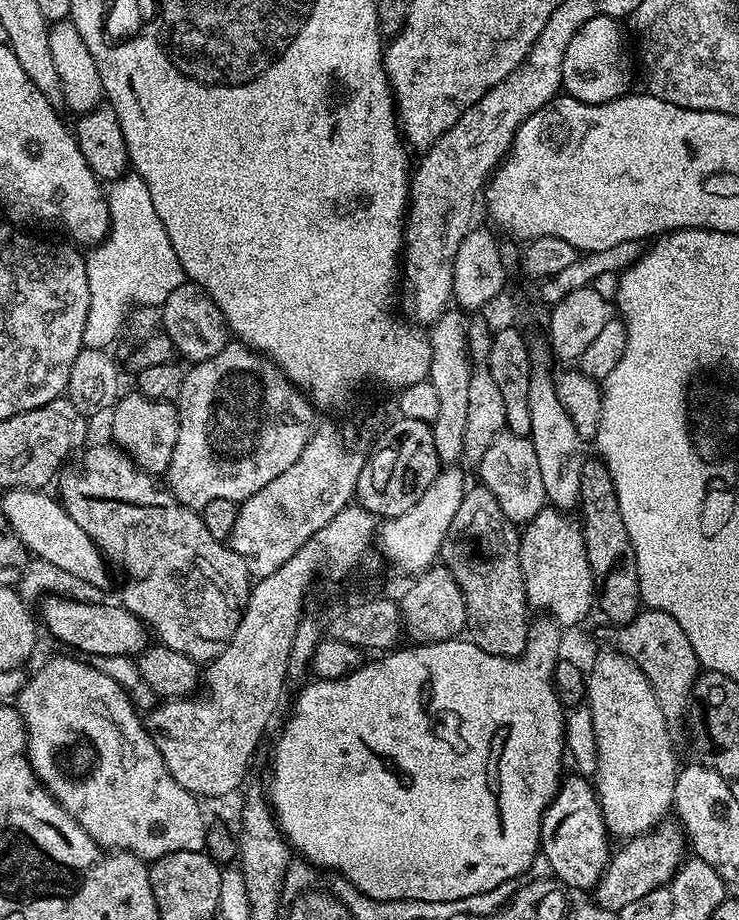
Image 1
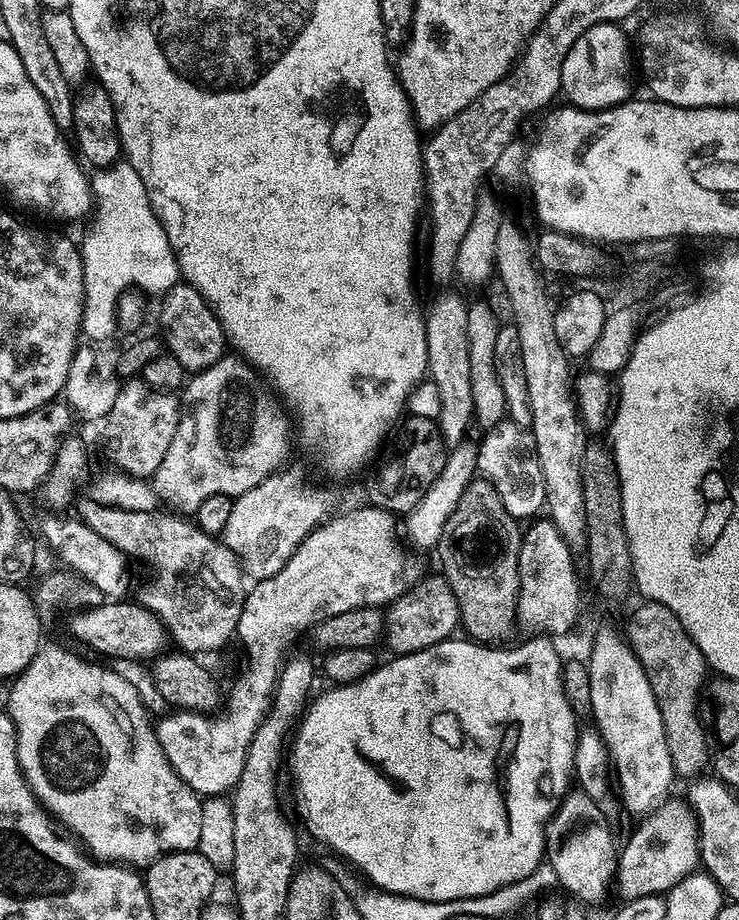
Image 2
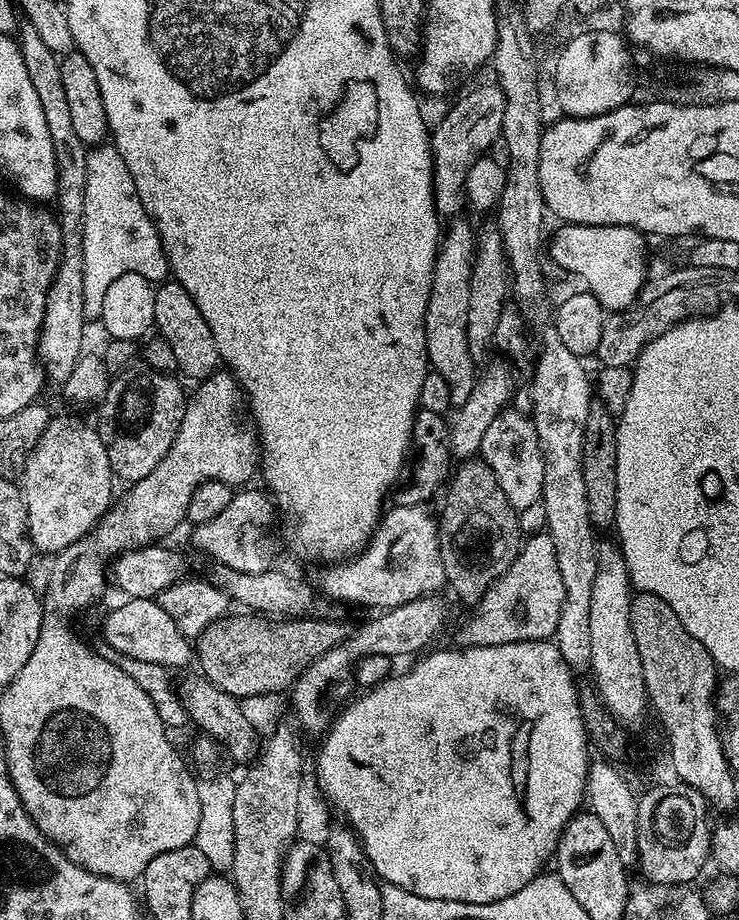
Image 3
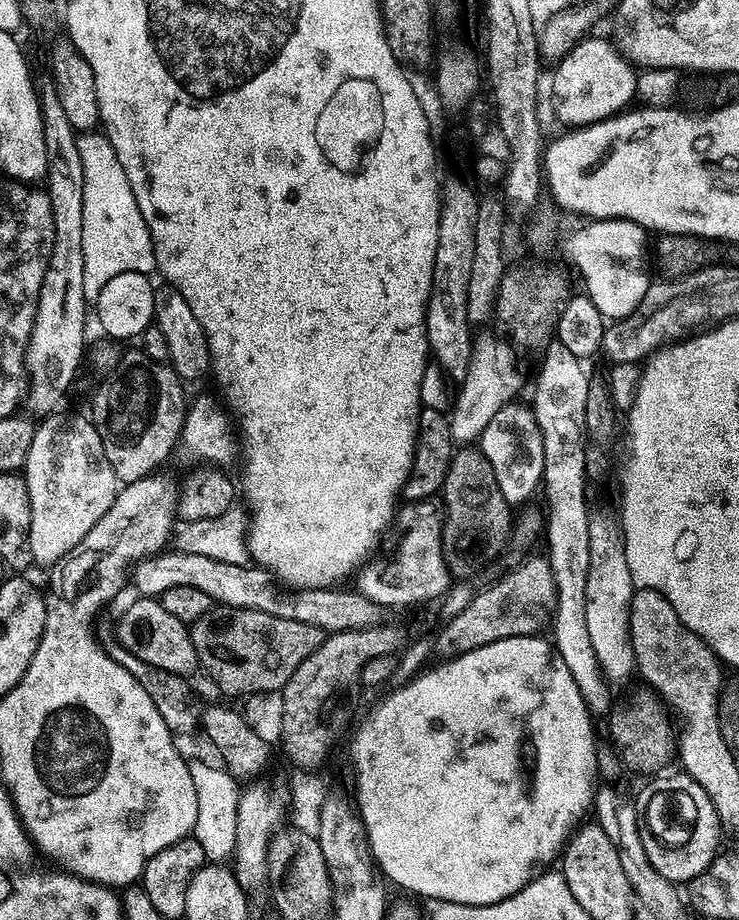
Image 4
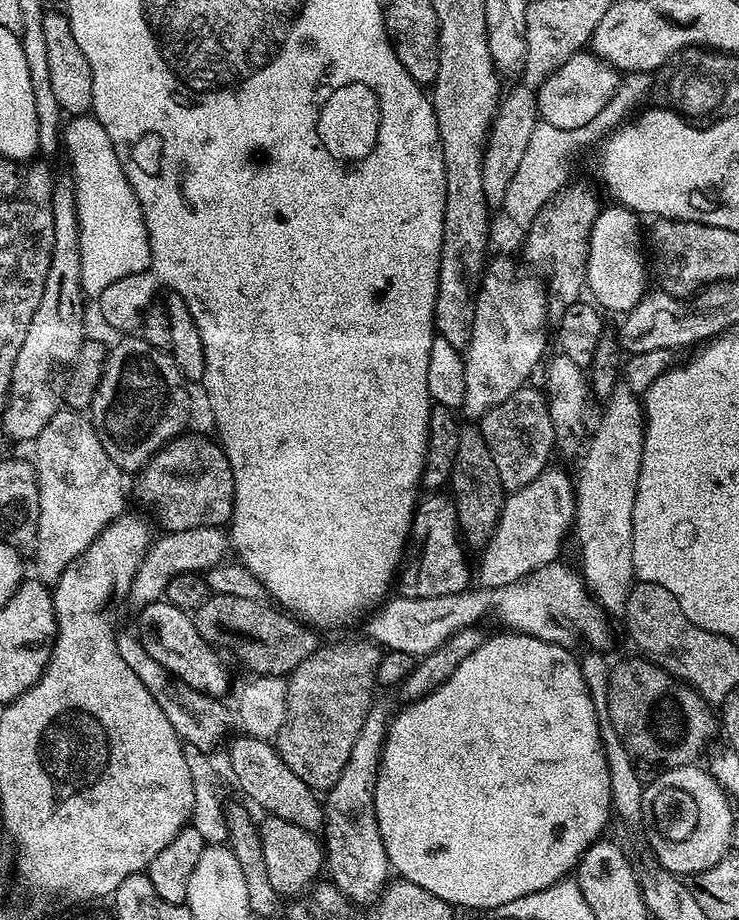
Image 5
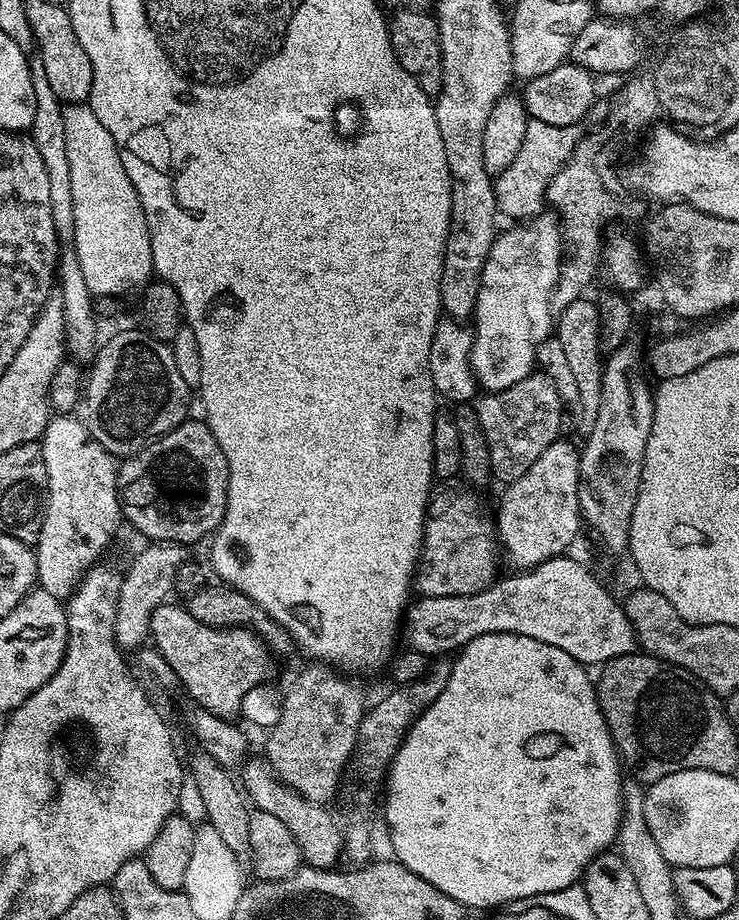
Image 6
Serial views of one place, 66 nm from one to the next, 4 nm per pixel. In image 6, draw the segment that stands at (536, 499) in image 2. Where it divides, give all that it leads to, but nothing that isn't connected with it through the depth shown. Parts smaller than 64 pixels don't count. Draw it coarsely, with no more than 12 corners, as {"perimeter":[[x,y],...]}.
{"perimeter":[[540,370],[481,395],[491,475],[522,478],[561,435],[564,404]]}

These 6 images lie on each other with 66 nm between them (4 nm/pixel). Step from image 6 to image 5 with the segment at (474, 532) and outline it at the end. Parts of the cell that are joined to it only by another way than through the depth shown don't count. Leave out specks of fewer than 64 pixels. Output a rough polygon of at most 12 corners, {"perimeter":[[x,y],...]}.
{"perimeter":[[451,495],[416,505],[399,595],[469,591]]}

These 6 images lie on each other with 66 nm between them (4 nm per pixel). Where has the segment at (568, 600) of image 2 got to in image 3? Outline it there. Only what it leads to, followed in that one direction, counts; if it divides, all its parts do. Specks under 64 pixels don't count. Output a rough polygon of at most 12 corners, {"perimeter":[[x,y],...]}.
{"perimeter":[[547,531],[523,541],[456,632],[462,648],[551,641],[564,587]]}

